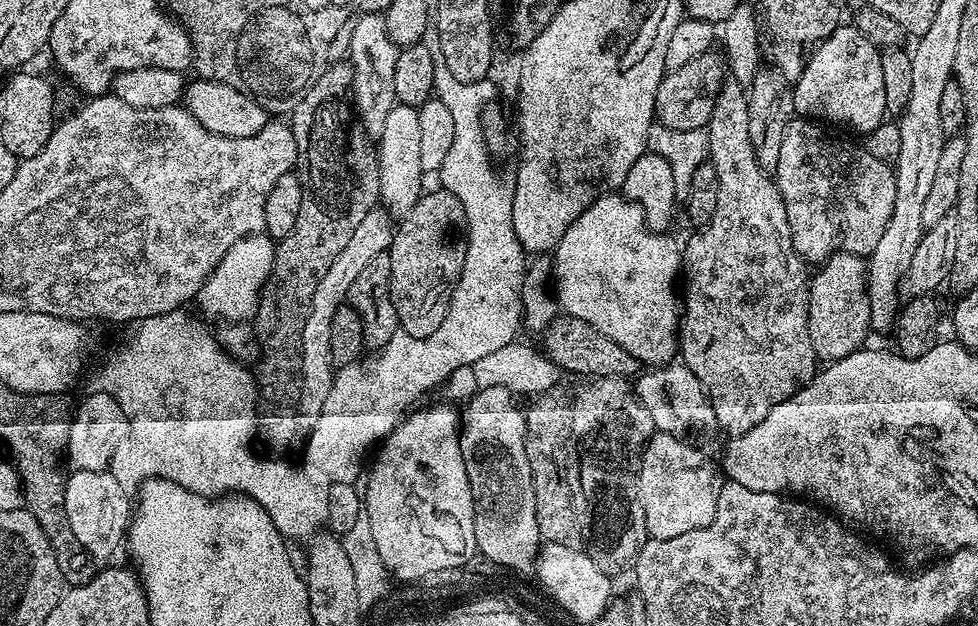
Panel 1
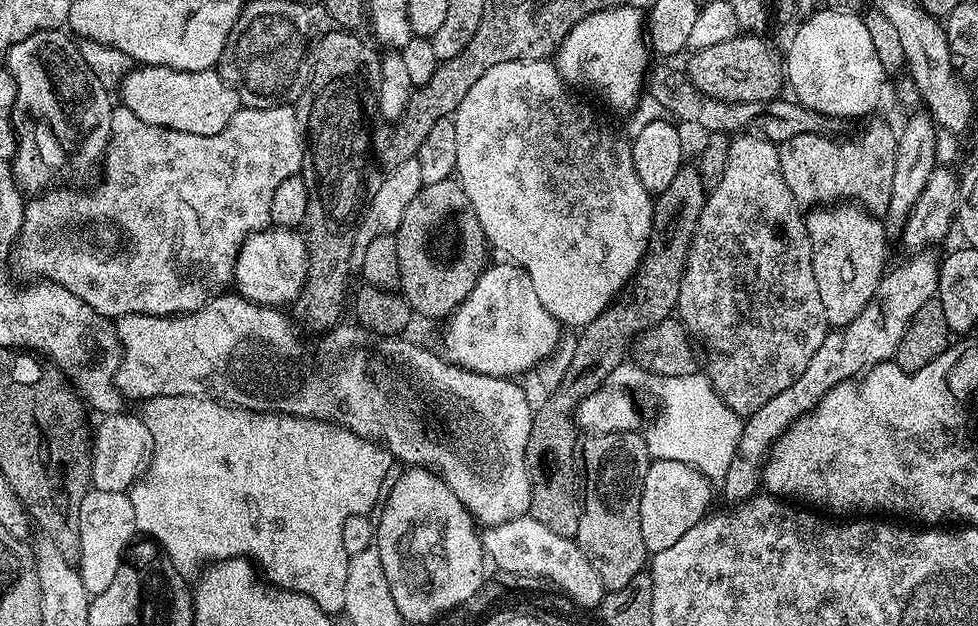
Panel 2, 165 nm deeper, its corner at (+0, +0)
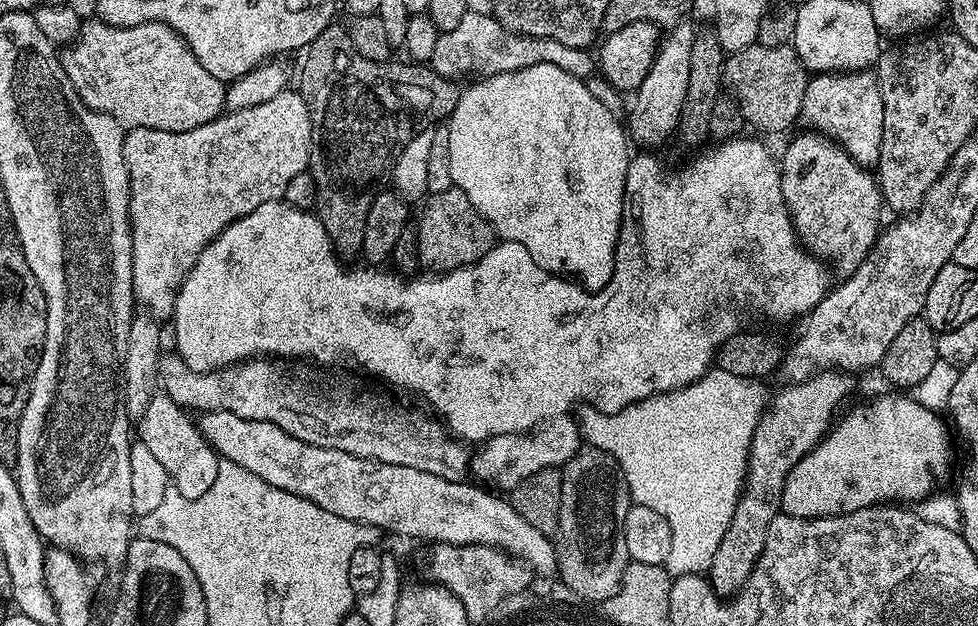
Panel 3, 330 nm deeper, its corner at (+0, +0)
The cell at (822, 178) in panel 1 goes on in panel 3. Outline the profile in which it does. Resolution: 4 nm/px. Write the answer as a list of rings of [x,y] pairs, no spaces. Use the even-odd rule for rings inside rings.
[[[872,70],[862,72],[817,72],[802,94],[800,120],[809,129],[821,132],[840,144],[862,167],[875,169],[882,154],[882,130],[884,111],[882,110],[882,90]]]

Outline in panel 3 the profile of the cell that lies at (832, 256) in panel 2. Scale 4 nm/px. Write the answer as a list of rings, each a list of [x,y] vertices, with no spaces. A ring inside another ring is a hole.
[[[815,130],[794,137],[778,163],[782,198],[801,243],[833,269],[843,274],[855,272],[875,249],[882,231],[880,208],[885,203],[877,177],[854,162],[843,146]]]

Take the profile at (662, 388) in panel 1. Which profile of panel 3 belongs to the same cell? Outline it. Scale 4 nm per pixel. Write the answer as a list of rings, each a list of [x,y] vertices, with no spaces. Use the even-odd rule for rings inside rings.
[[[571,415],[553,416],[539,428],[523,434],[493,436],[474,456],[474,472],[485,476],[492,484],[511,490],[534,474],[547,468],[563,469],[568,460],[574,459],[582,447],[582,433],[579,423]]]

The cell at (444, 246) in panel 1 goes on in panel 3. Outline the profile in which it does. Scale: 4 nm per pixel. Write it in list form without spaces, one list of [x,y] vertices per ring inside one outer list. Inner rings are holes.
[[[455,186],[450,190],[431,193],[424,206],[420,224],[415,225],[415,230],[420,262],[429,273],[443,274],[465,268],[468,264],[477,264],[497,243],[498,237],[486,218],[474,210],[470,198],[466,198],[466,194]]]

